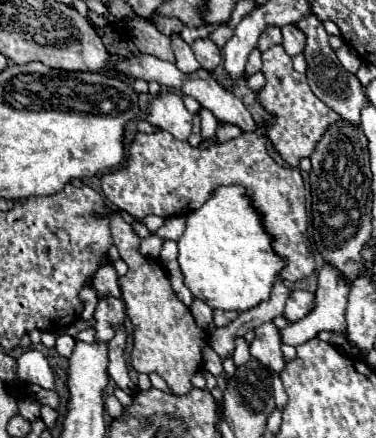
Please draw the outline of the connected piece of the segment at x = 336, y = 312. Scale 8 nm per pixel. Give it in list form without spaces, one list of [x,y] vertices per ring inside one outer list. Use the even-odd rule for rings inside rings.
[[[324,265],[324,269],[318,273],[318,289],[314,293],[314,307],[306,317],[302,317],[296,323],[288,323],[282,331],[282,343],[286,345],[302,345],[310,339],[314,339],[320,331],[330,331],[330,333],[344,333],[346,321],[344,321],[344,305],[348,303],[348,281],[330,265]]]

